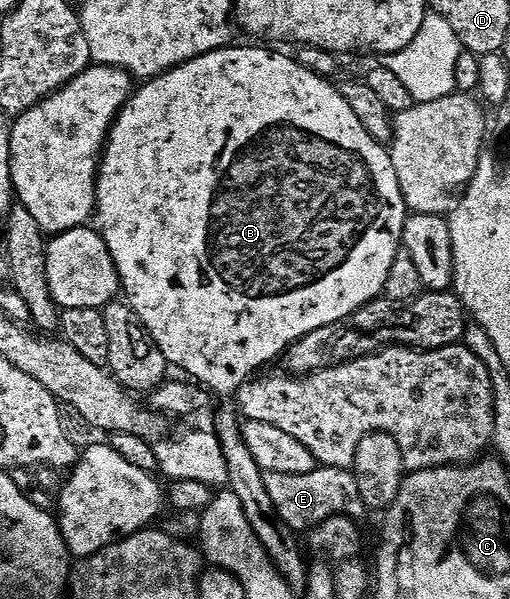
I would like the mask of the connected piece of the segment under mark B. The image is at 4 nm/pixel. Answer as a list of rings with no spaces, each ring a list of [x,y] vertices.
[[[235,46],[220,47],[218,51],[210,51],[201,57],[180,63],[179,66],[172,67],[164,75],[157,75],[146,80],[142,84],[143,88],[140,91],[138,88],[132,94],[130,101],[123,106],[123,110],[116,117],[115,124],[111,126],[111,133],[107,137],[107,146],[99,165],[99,201],[97,204],[97,227],[113,257],[115,268],[119,271],[122,290],[125,295],[127,291],[126,298],[129,300],[131,308],[141,317],[143,326],[150,331],[155,343],[165,353],[168,364],[175,366],[176,363],[177,366],[184,367],[188,371],[186,374],[192,380],[202,384],[204,388],[210,389],[212,392],[215,390],[221,395],[231,396],[234,396],[239,388],[258,372],[255,371],[258,367],[273,362],[278,355],[280,358],[287,348],[301,337],[322,327],[334,327],[337,323],[350,320],[355,312],[380,298],[387,289],[389,269],[393,269],[393,261],[399,256],[403,247],[403,230],[409,218],[407,202],[401,191],[401,181],[397,179],[397,169],[393,169],[390,150],[373,137],[369,137],[369,133],[365,133],[365,125],[361,125],[361,121],[357,121],[357,113],[353,113],[353,109],[349,109],[349,101],[345,101],[345,97],[341,97],[338,86],[334,82],[326,83],[321,76],[314,75],[309,68],[302,67],[299,63],[294,63],[287,55],[266,51],[263,47]]]

